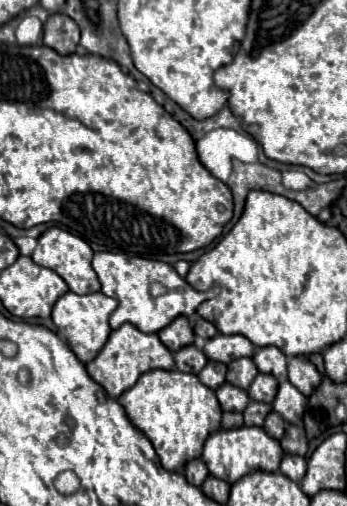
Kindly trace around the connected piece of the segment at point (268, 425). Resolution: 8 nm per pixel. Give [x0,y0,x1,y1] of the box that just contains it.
[264,410,284,440]

